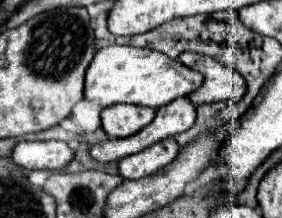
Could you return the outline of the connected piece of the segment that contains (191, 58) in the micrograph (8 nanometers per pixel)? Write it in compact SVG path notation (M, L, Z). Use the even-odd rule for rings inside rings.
M192 51L182 53L178 59L186 67L204 73L204 85L192 97L188 97L196 105L226 101L226 99L228 101L240 101L244 97L246 81L230 65L222 65L220 61L216 61L208 55L200 55L200 53L192 53Z

